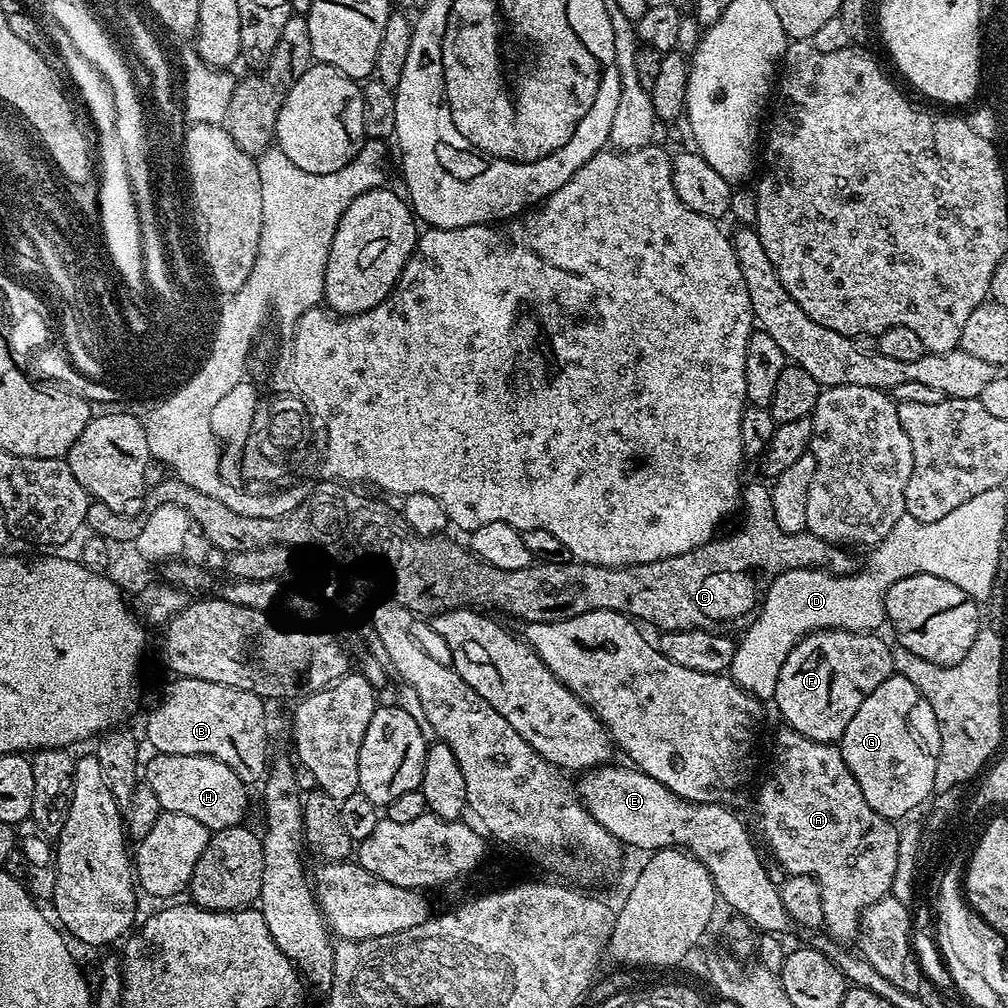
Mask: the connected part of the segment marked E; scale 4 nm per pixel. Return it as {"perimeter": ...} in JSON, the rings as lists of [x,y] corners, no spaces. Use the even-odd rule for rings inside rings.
{"perimeter":[[[615,764],[601,765],[598,768],[589,769],[581,775],[581,782],[577,783],[577,795],[584,804],[584,808],[591,814],[599,825],[603,826],[604,829],[609,830],[610,834],[614,834],[616,840],[618,840],[623,845],[628,845],[638,848],[640,850],[646,850],[645,852],[654,853],[660,851],[661,848],[678,848],[685,852],[689,852],[691,856],[695,858],[698,862],[702,862],[702,866],[706,866],[706,870],[710,874],[710,878],[714,882],[716,887],[716,895],[721,901],[724,900],[729,904],[730,907],[736,911],[735,915],[741,920],[747,920],[749,924],[752,925],[753,929],[760,934],[784,934],[787,928],[790,928],[790,921],[788,915],[786,914],[786,906],[782,906],[782,894],[780,893],[777,881],[774,879],[772,881],[772,876],[768,873],[768,868],[764,865],[764,860],[760,857],[761,849],[758,847],[756,849],[756,844],[752,841],[752,836],[748,833],[748,828],[731,812],[730,809],[724,808],[723,803],[717,802],[714,804],[691,804],[688,800],[684,800],[678,794],[674,794],[666,786],[662,786],[662,782],[658,782],[654,778],[650,778],[640,769],[632,766],[627,766],[624,768],[622,766],[614,766]]]}

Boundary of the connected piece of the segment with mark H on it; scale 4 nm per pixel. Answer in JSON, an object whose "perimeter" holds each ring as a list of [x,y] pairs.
{"perimeter":[[[156,754],[151,757],[153,760],[143,765],[142,780],[143,783],[150,786],[150,790],[154,790],[154,795],[158,798],[161,809],[166,812],[177,812],[178,814],[187,814],[190,818],[202,822],[202,826],[206,826],[209,833],[218,830],[226,830],[227,828],[238,828],[245,823],[244,815],[248,812],[248,792],[249,785],[242,782],[242,778],[238,778],[238,774],[234,774],[234,770],[230,770],[230,766],[226,766],[226,762],[218,762],[218,758],[210,758],[209,756],[183,756],[182,754]]]}

